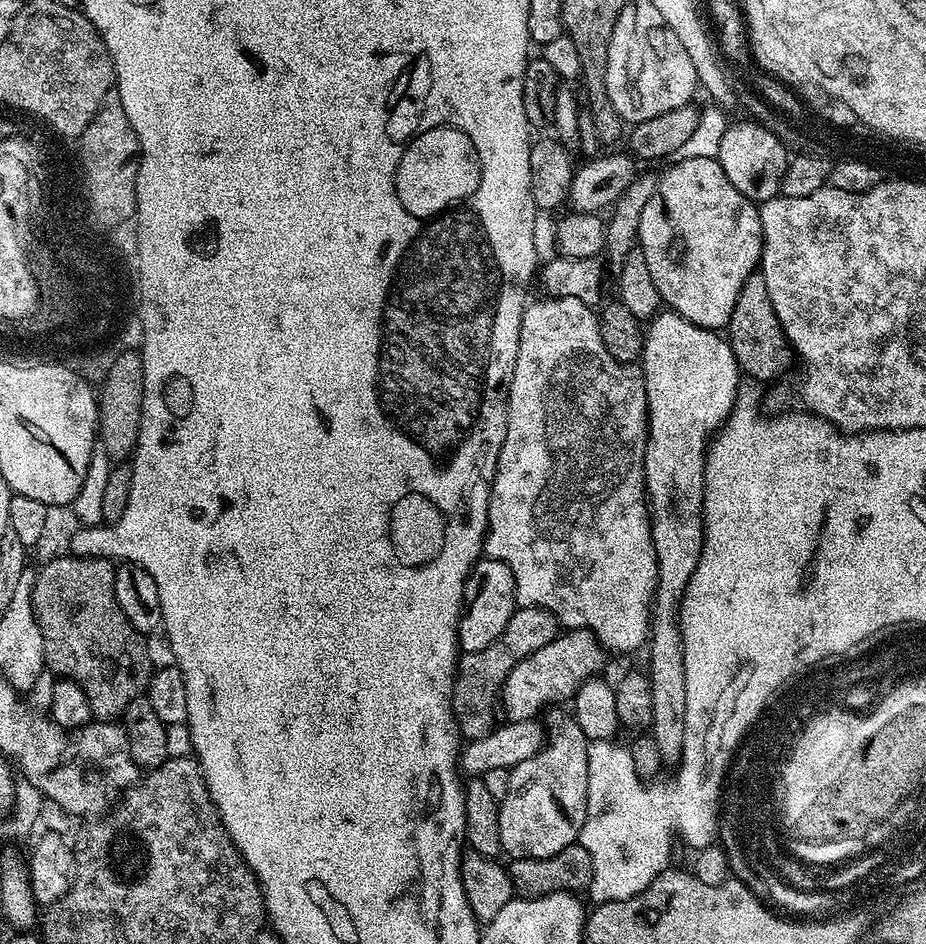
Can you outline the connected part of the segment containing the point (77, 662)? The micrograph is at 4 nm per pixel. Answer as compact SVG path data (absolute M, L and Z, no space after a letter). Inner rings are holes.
M59 554L39 565L32 605L42 630L44 666L57 678L73 680L86 690L93 717L112 722L123 717L134 698L145 695L154 671L145 637L122 614L114 594L116 569L111 559Z

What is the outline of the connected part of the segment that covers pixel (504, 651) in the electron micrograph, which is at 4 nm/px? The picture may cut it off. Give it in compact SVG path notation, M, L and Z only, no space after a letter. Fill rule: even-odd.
M517 607L516 613L506 622L506 630L486 650L466 652L459 657L456 665L456 681L452 683L452 712L456 716L456 727L465 741L477 740L486 734L490 734L494 727L492 721L492 703L497 703L504 680L510 674L512 667L525 656L529 656L536 648L546 646L558 635L556 618L551 616L545 608Z

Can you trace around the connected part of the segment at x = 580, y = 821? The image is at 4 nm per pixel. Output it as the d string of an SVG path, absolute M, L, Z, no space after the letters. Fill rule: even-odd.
M560 710L549 711L550 739L546 746L510 769L506 796L498 802L500 847L512 860L550 858L566 850L579 841L586 822L590 741L582 734L575 715L556 711Z

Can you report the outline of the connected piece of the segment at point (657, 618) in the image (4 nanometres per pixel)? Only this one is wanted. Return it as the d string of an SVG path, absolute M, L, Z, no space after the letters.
M661 310L652 317L651 320L647 321L646 324L646 335L644 337L644 351L642 353L642 371L644 374L644 382L646 384L646 402L648 403L648 441L646 442L646 450L644 451L644 490L646 493L646 499L648 502L648 510L652 517L652 545L656 551L656 561L658 562L658 578L659 582L656 583L656 593L652 599L652 622L648 630L648 639L646 641L646 653L648 652L648 668L646 667L646 675L650 682L650 702L652 703L652 726L650 729L650 735L658 742L658 750L660 751L660 759L665 765L675 765L680 759L682 750L684 749L684 715L686 714L686 662L684 661L684 643L682 642L682 634L680 633L680 603L684 597L684 591L686 586L690 582L690 574L694 574L694 566L698 566L698 558L702 554L702 546L704 545L704 467L706 466L706 458L708 457L708 446L710 441L715 437L716 433L719 432L720 427L724 425L725 420L732 412L732 407L736 405L736 393L742 384L742 373L740 367L736 365L736 359L732 353L731 346L728 345L727 339L719 331L703 328L702 326L694 326L694 322L690 322L686 318L682 318L676 312L671 310Z

